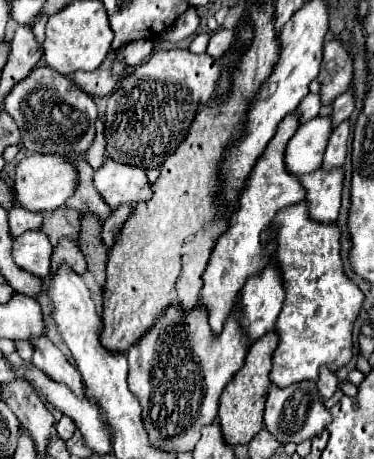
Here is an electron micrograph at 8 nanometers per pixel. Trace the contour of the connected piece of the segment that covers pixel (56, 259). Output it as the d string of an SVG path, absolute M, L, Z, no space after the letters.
M63 238L59 242L59 246L53 250L53 264L51 264L51 268L55 270L55 266L59 266L59 262L67 262L67 266L71 266L71 270L75 270L79 276L83 276L87 272L85 258L83 258L79 246L73 244L67 238Z

